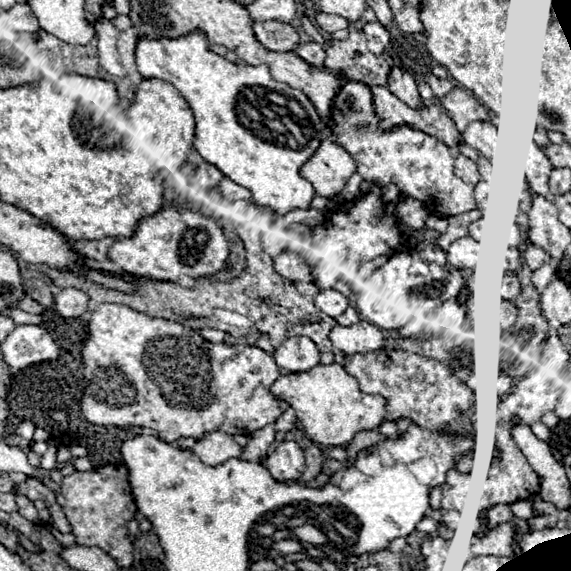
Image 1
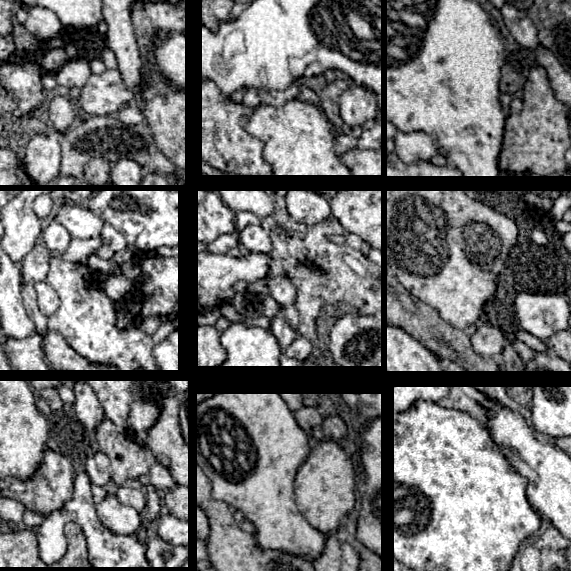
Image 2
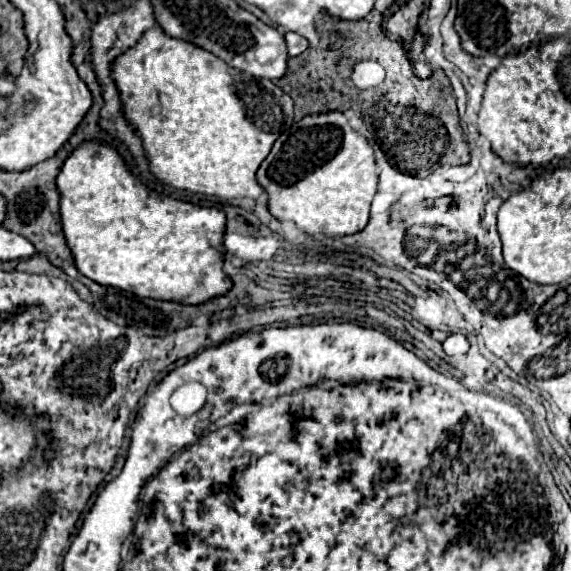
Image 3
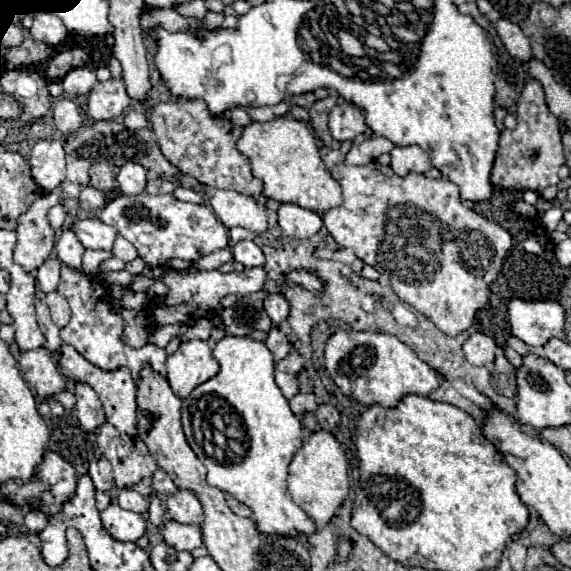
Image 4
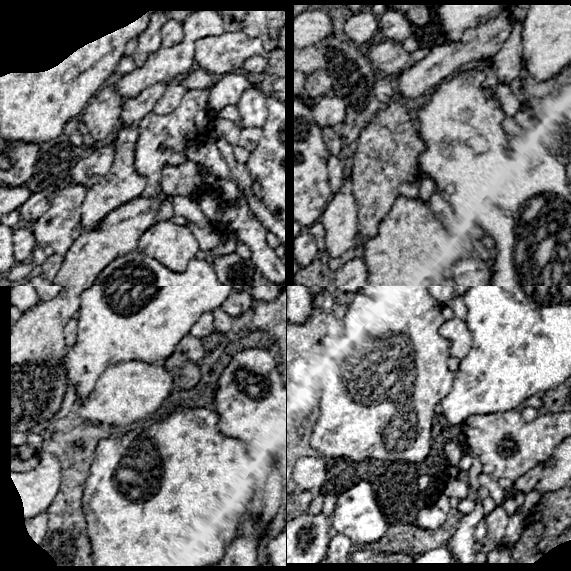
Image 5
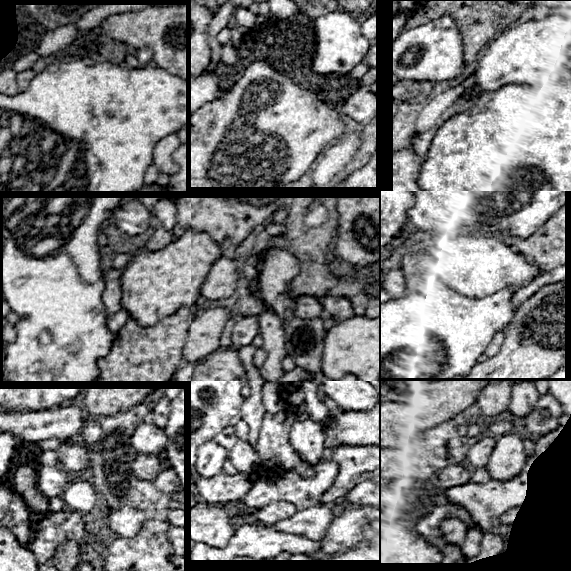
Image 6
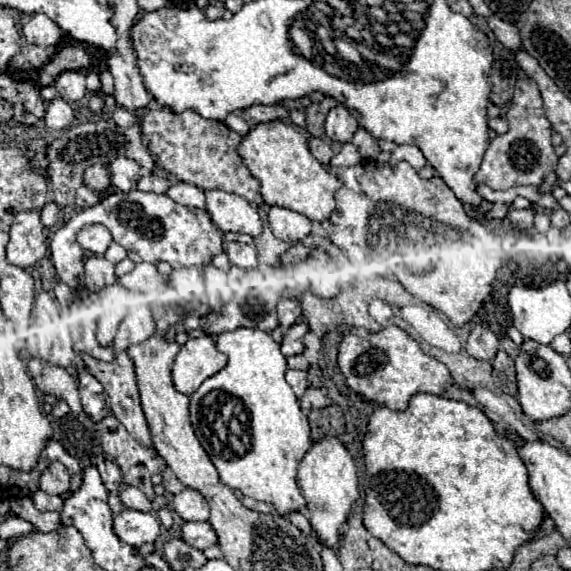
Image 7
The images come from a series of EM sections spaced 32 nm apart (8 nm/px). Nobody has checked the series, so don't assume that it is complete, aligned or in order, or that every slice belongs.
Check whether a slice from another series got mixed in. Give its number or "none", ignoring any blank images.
3

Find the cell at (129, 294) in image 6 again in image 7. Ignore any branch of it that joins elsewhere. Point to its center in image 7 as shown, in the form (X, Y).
(278, 154)

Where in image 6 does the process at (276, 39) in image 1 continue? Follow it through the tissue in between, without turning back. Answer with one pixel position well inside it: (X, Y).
(493, 399)

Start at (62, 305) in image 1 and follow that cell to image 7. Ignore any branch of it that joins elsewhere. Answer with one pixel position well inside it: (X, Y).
(483, 345)

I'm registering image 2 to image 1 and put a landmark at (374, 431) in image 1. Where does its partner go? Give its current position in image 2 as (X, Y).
(264, 100)

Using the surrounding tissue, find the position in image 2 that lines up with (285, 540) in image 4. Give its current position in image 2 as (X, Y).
(291, 553)

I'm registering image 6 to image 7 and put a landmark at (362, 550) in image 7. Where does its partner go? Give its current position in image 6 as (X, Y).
(552, 240)

